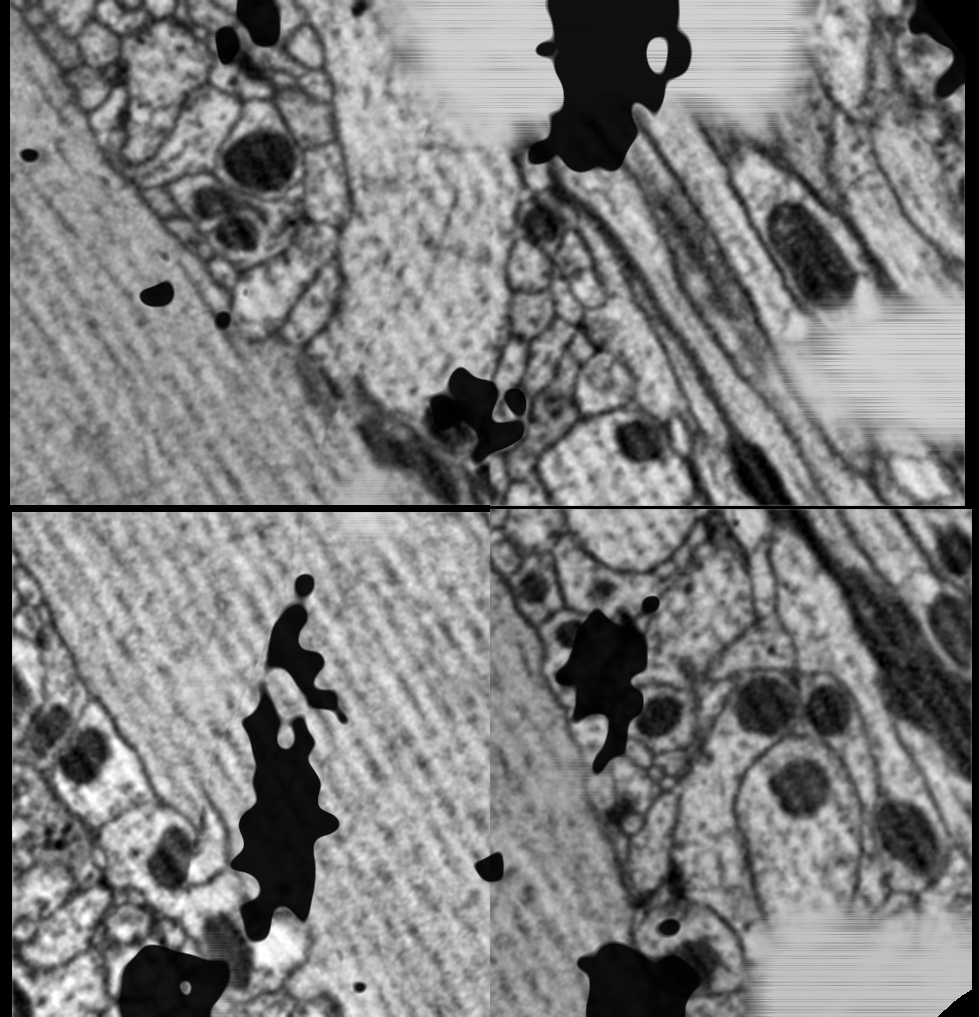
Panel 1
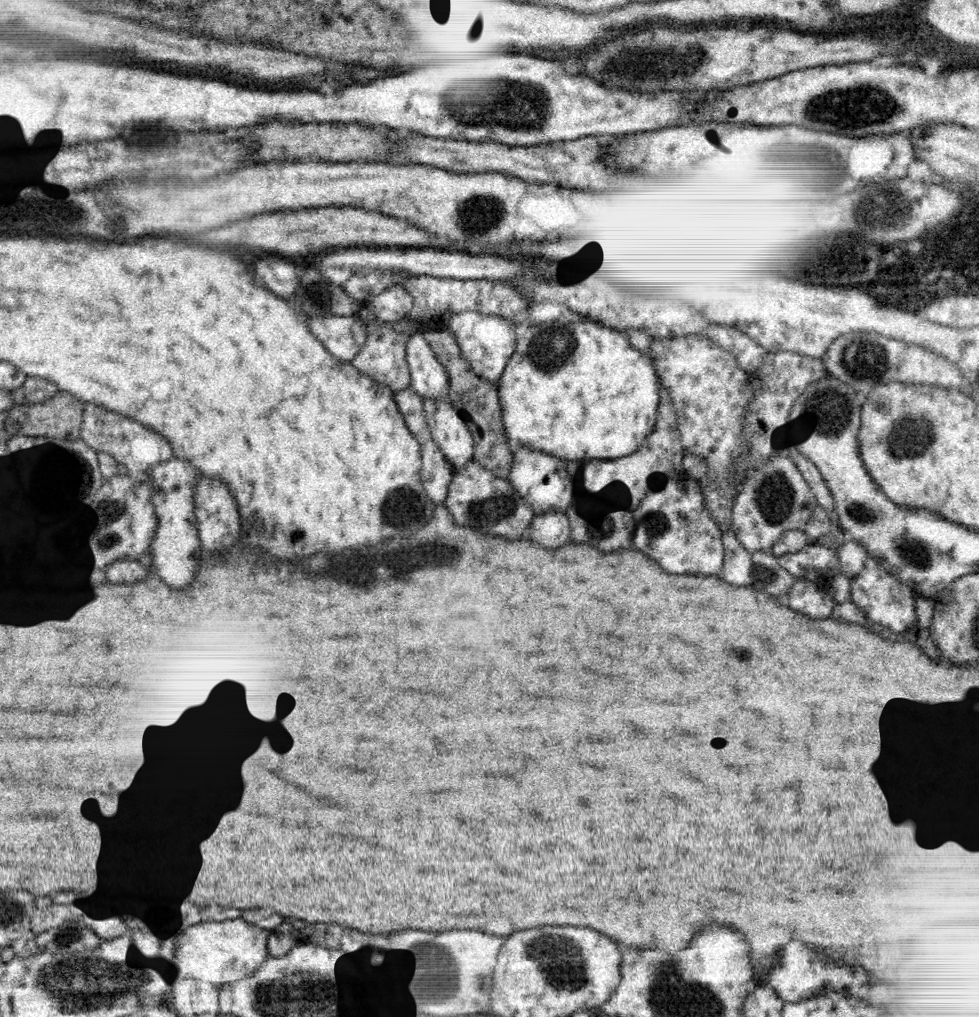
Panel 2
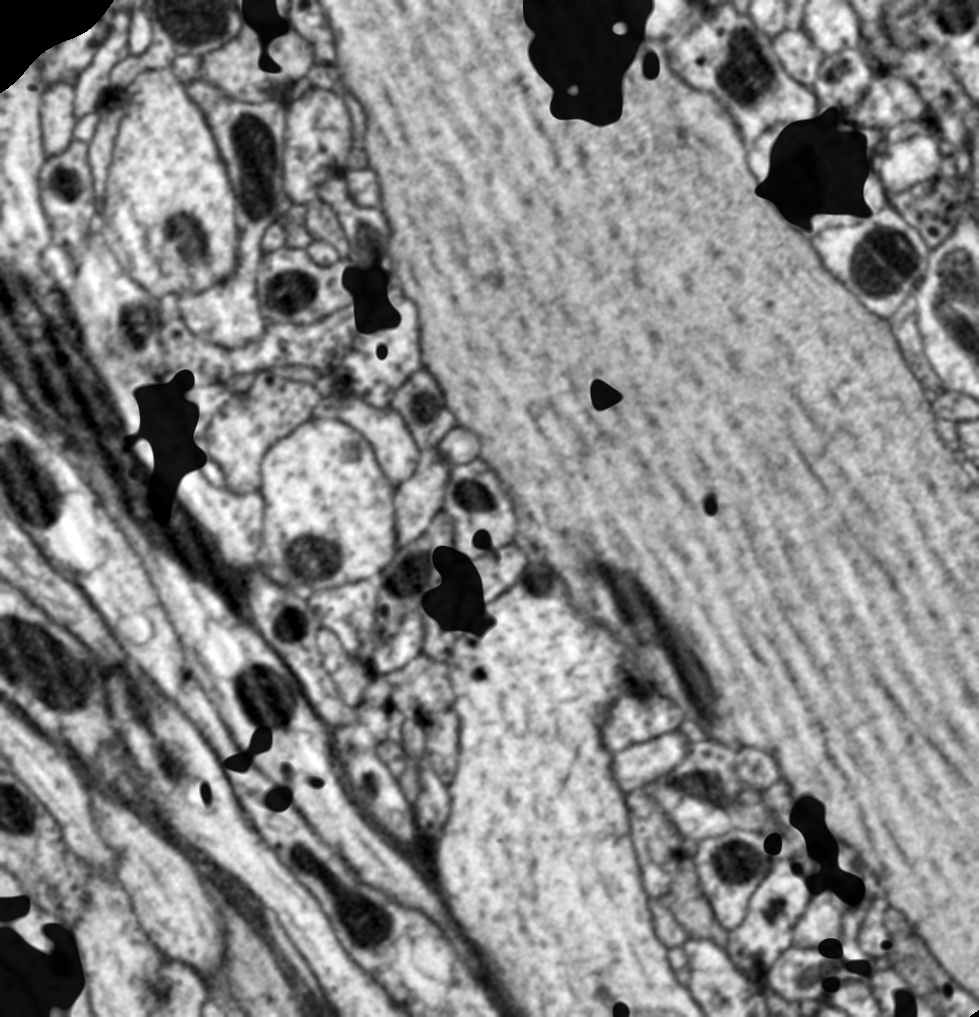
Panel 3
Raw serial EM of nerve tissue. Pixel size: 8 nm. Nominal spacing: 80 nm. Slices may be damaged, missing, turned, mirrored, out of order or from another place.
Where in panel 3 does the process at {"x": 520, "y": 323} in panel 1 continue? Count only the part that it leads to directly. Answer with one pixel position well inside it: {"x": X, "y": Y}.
{"x": 422, "y": 686}

